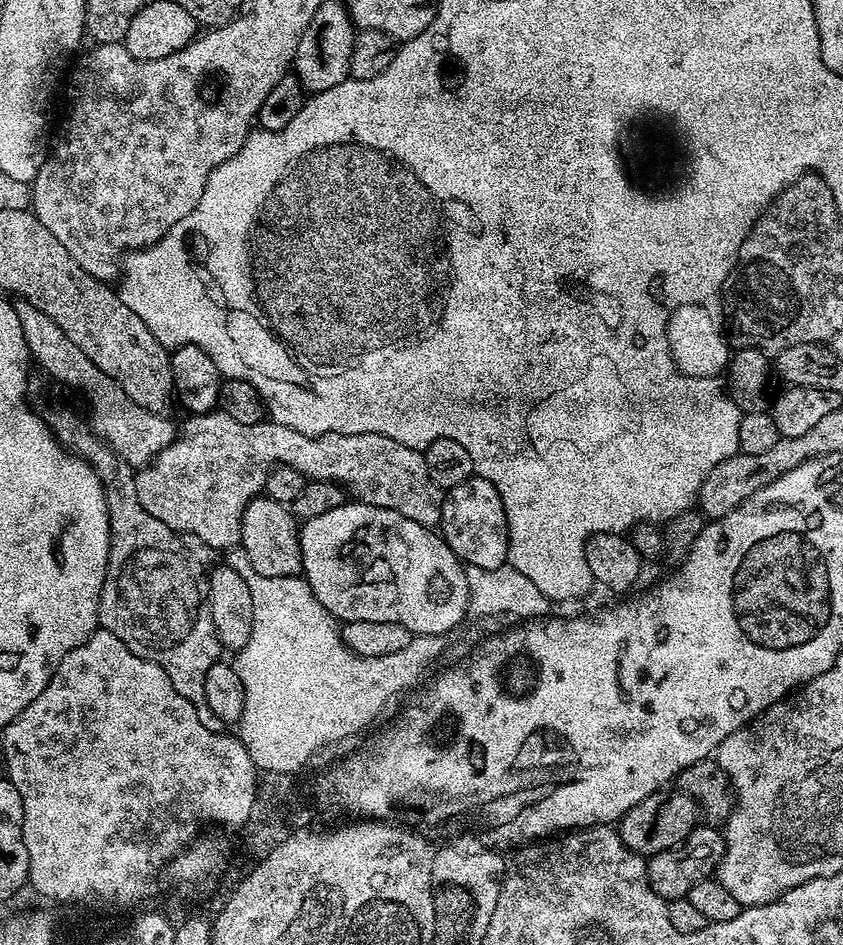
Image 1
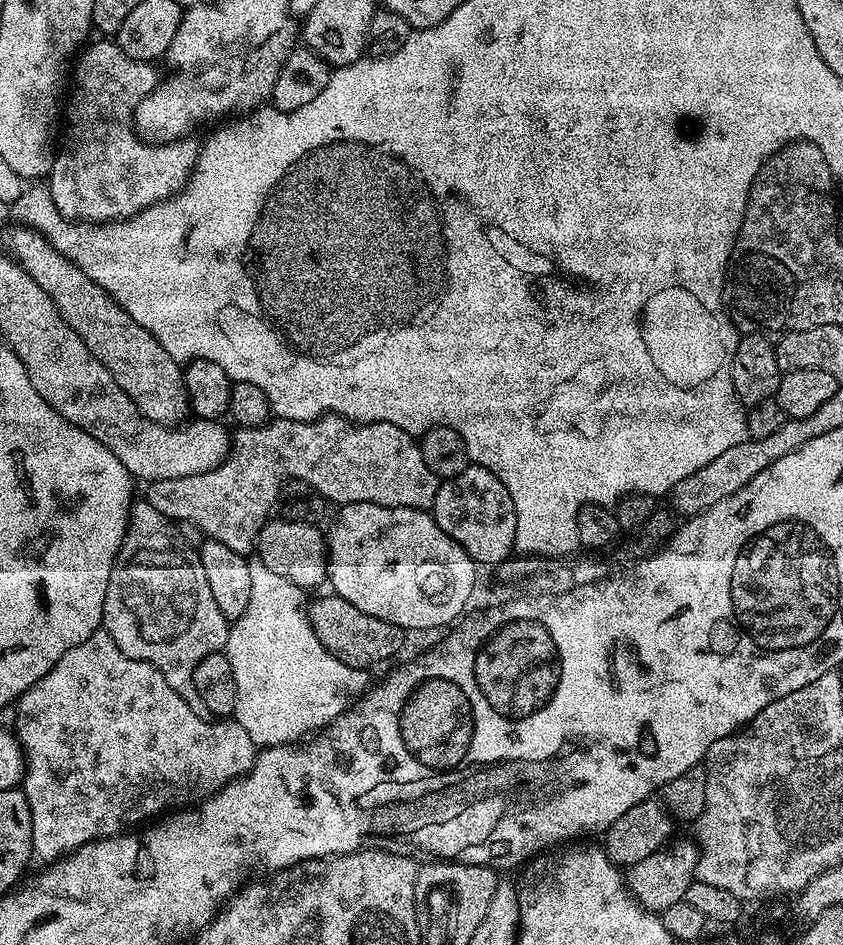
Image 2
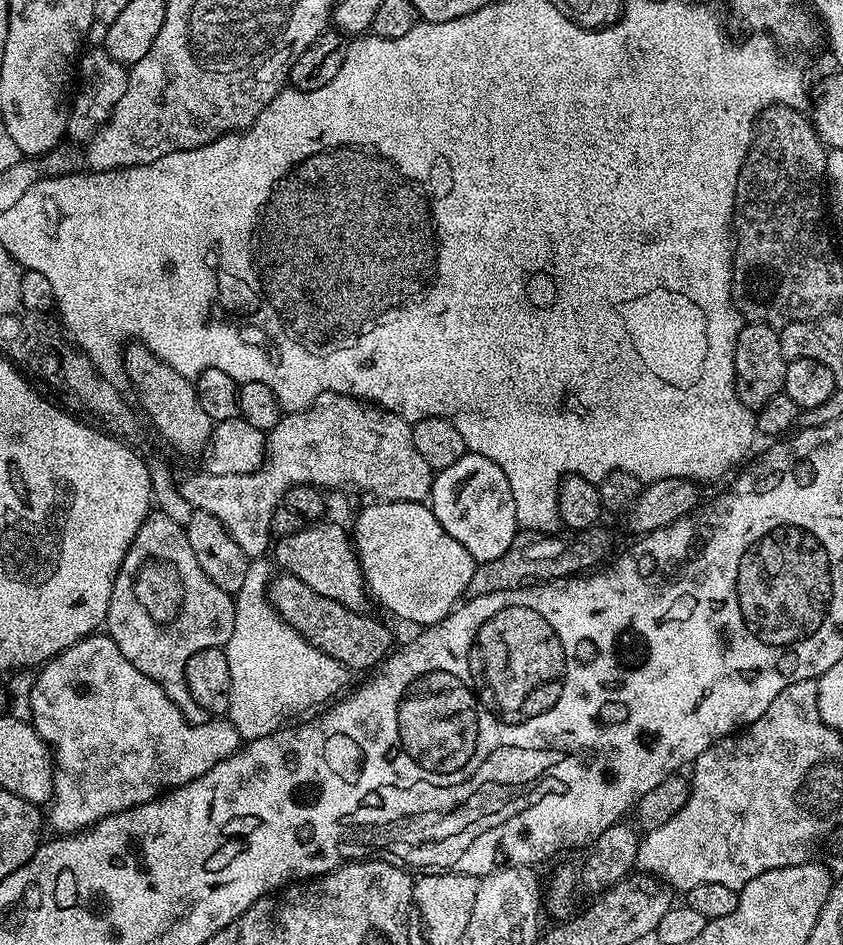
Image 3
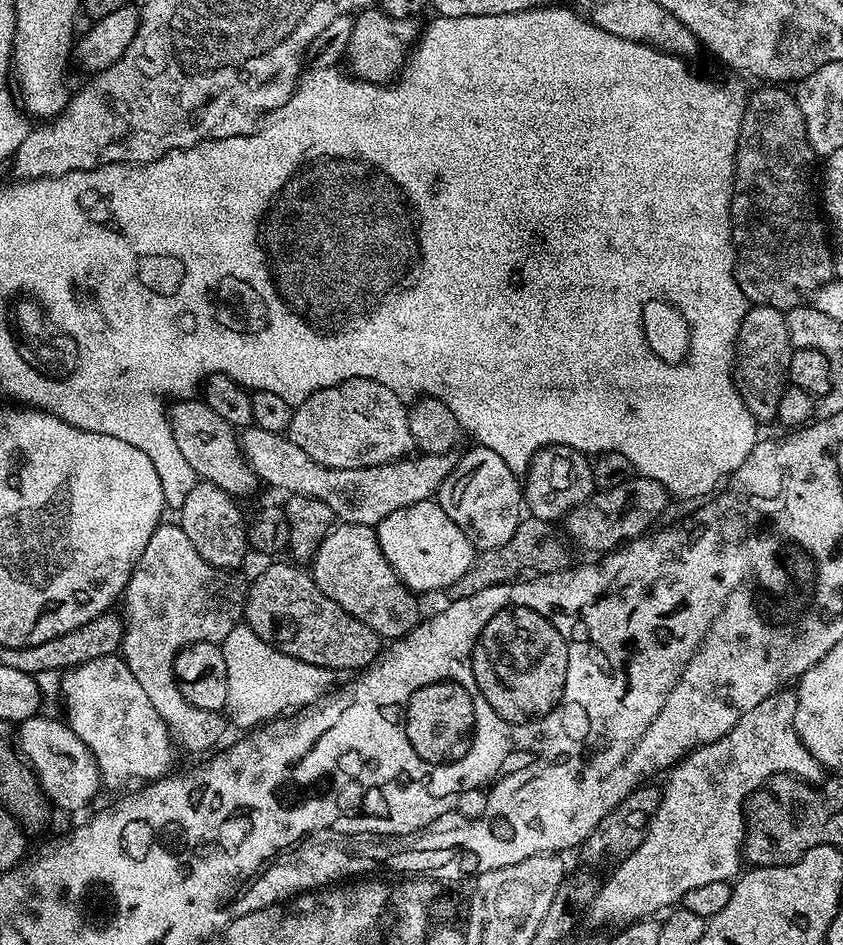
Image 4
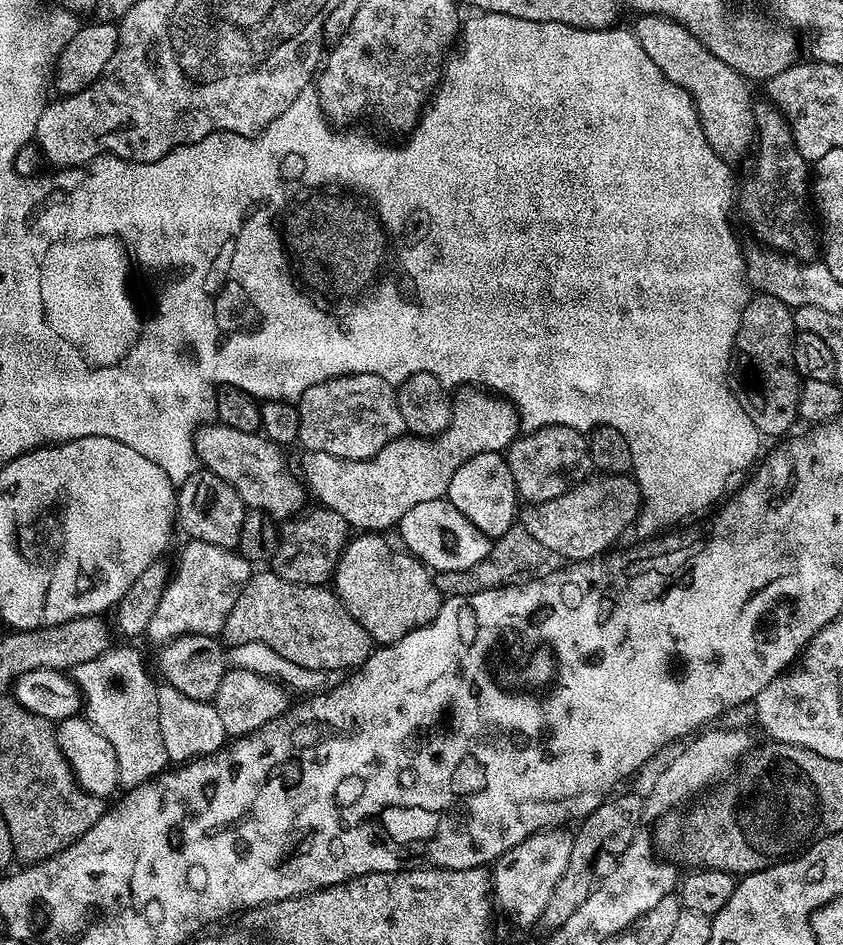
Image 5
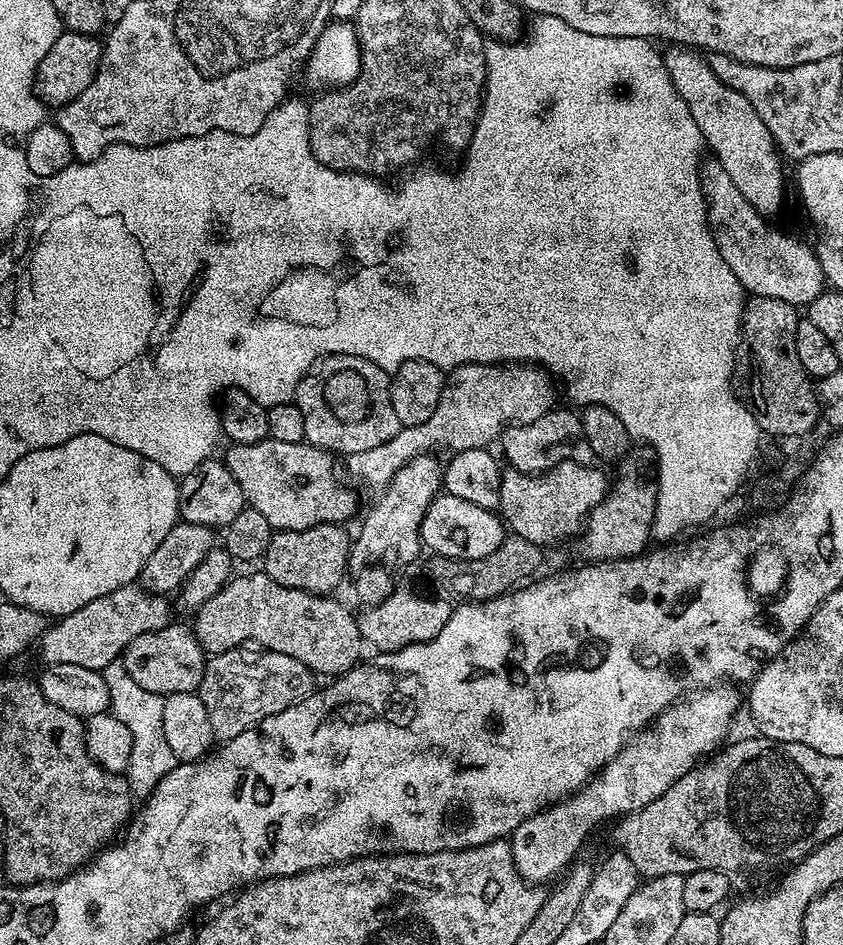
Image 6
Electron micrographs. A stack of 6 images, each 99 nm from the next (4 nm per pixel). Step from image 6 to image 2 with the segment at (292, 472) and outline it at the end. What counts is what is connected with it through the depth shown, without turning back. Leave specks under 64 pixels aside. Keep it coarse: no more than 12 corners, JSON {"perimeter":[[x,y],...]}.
{"perimeter":[[27,226],[3,251],[138,410],[190,416],[181,365],[102,286]]}

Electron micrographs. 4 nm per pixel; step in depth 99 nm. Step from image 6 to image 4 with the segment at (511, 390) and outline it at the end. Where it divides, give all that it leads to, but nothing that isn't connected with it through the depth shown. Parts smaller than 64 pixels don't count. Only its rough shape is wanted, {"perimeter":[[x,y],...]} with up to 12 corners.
{"perimeter":[[239,433],[259,481],[375,526],[433,499],[457,462],[416,454],[370,468],[314,462],[287,435]]}

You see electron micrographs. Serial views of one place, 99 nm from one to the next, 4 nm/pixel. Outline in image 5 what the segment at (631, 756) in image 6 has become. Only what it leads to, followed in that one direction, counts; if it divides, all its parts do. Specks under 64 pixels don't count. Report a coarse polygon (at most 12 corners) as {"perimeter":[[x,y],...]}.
{"perimeter":[[549,828],[491,865],[494,904],[539,921],[570,862],[573,833]]}

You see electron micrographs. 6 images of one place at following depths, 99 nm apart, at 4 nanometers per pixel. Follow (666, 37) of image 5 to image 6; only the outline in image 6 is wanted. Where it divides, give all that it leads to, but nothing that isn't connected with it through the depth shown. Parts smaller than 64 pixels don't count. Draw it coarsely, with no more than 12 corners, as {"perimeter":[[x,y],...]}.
{"perimeter":[[699,51],[664,65],[707,151],[746,202],[784,204],[782,158],[766,122]]}

